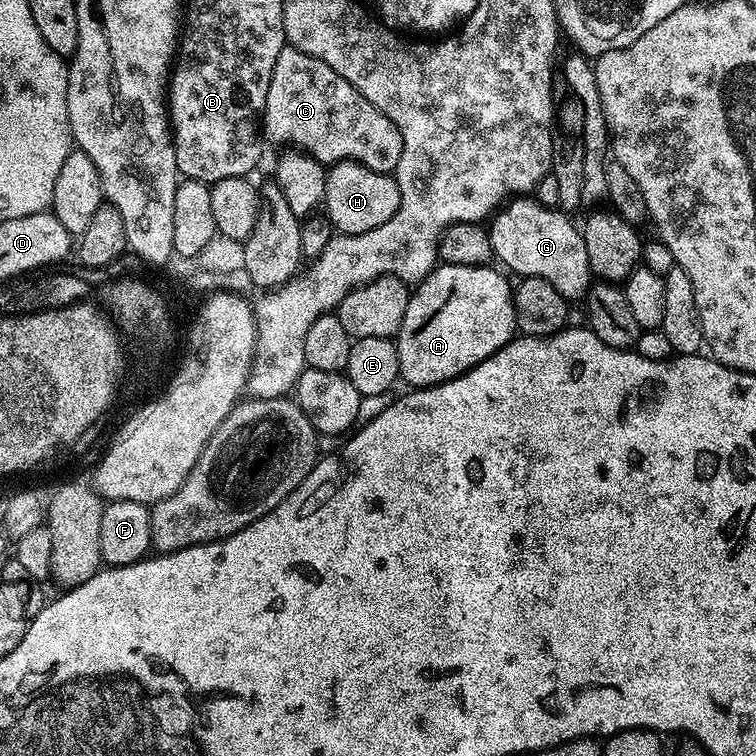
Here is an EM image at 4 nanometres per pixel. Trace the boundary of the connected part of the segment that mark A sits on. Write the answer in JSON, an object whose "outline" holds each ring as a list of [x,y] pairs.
{"outline":[[[440,264],[432,269],[425,280],[419,281],[411,289],[406,306],[406,318],[402,318],[402,326],[395,337],[396,349],[398,350],[398,362],[400,363],[400,375],[403,383],[408,383],[413,389],[432,388],[436,384],[444,384],[448,380],[453,380],[455,376],[461,376],[463,372],[468,372],[474,366],[478,366],[483,360],[489,360],[502,346],[506,346],[509,340],[513,339],[517,331],[516,315],[512,305],[513,285],[508,284],[509,277],[503,271],[495,272],[492,266],[454,266],[453,264]]]}

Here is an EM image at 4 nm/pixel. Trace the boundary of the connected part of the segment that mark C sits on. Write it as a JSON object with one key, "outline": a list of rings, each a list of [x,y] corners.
{"outline":[[[286,46],[282,54],[278,54],[278,62],[274,62],[274,74],[270,78],[270,90],[262,113],[262,136],[272,144],[292,144],[288,146],[325,166],[355,162],[375,172],[392,174],[398,166],[398,158],[402,158],[402,134],[398,134],[398,126],[394,126],[382,110],[366,102],[366,98],[362,98],[342,74],[330,70],[326,62],[302,54],[302,50],[291,46]]]}

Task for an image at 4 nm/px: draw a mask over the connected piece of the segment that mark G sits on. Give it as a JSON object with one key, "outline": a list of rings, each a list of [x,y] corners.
{"outline":[[[535,198],[509,199],[491,217],[492,226],[490,224],[487,229],[492,255],[505,264],[503,267],[509,273],[517,272],[520,278],[542,278],[550,282],[550,286],[554,286],[554,290],[558,290],[565,300],[575,302],[587,293],[594,277],[586,258],[583,231],[568,220],[571,219],[564,212],[542,205]]]}

